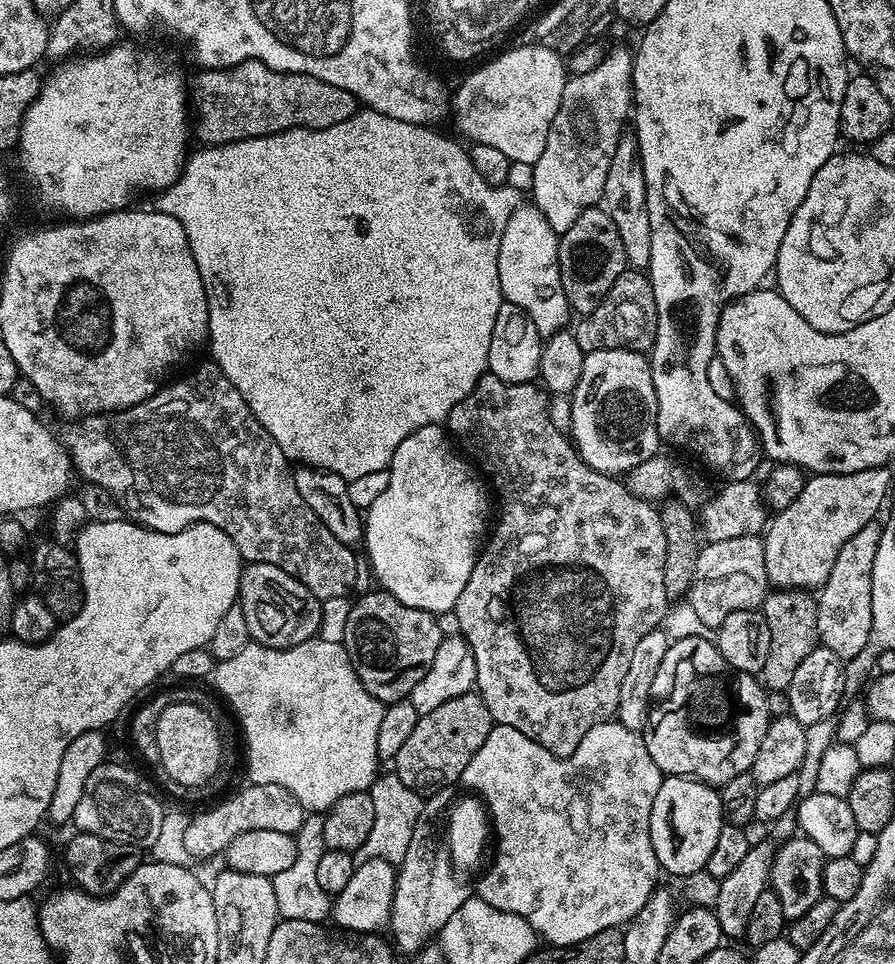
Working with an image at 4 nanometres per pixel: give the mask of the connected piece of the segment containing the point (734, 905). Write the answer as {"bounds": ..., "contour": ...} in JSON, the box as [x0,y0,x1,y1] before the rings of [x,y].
{"bounds":[712,806,798,937],"contour":[[[791,806],[785,813],[780,814],[779,818],[771,823],[772,838],[756,841],[749,845],[744,858],[733,873],[720,881],[718,896],[712,907],[715,916],[718,918],[719,928],[725,937],[743,937],[746,932],[747,924],[752,915],[752,909],[764,890],[769,887],[771,879],[771,862],[776,853],[778,844],[788,840],[795,835],[798,830],[796,807]]]}

